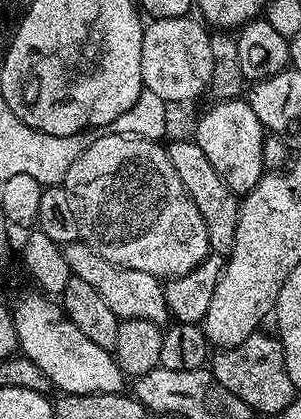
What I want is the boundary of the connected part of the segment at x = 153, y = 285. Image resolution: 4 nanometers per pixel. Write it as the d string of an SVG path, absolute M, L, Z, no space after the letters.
M82 239L63 246L65 263L69 263L72 277L82 279L105 299L105 303L120 319L149 319L149 323L157 323L161 327L169 321L167 304L165 303L164 282L160 278L149 275L149 271L133 271L129 267L121 267L109 263L105 255L97 255L93 247L86 245Z

